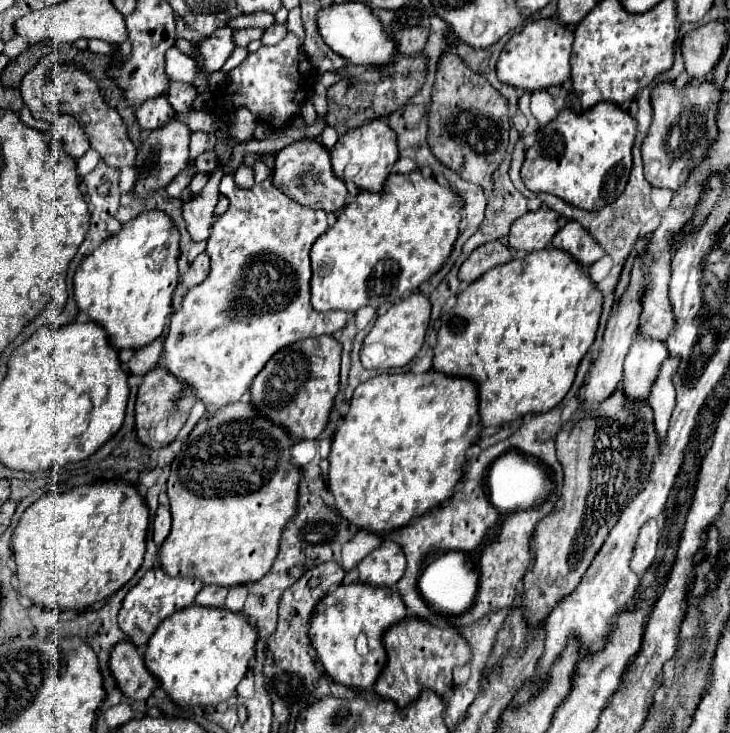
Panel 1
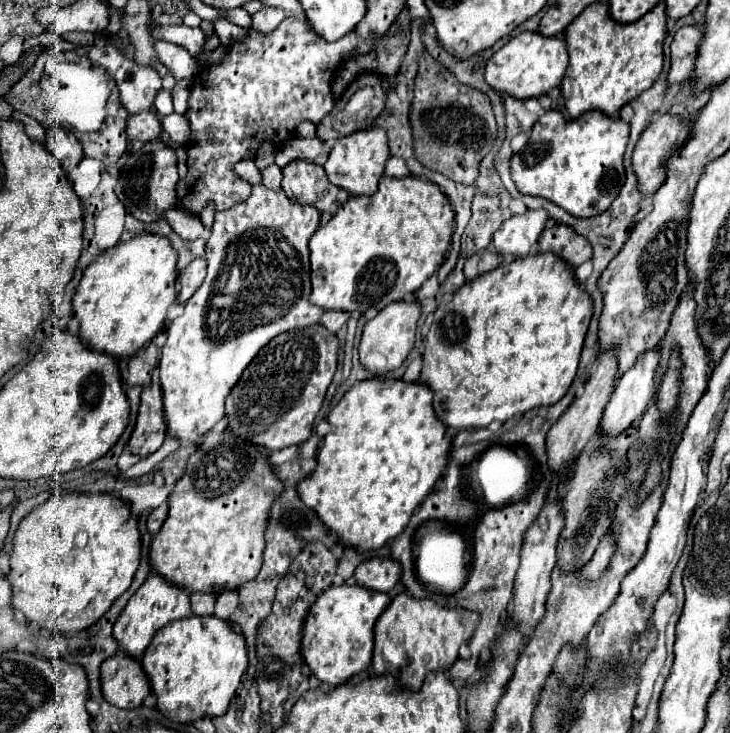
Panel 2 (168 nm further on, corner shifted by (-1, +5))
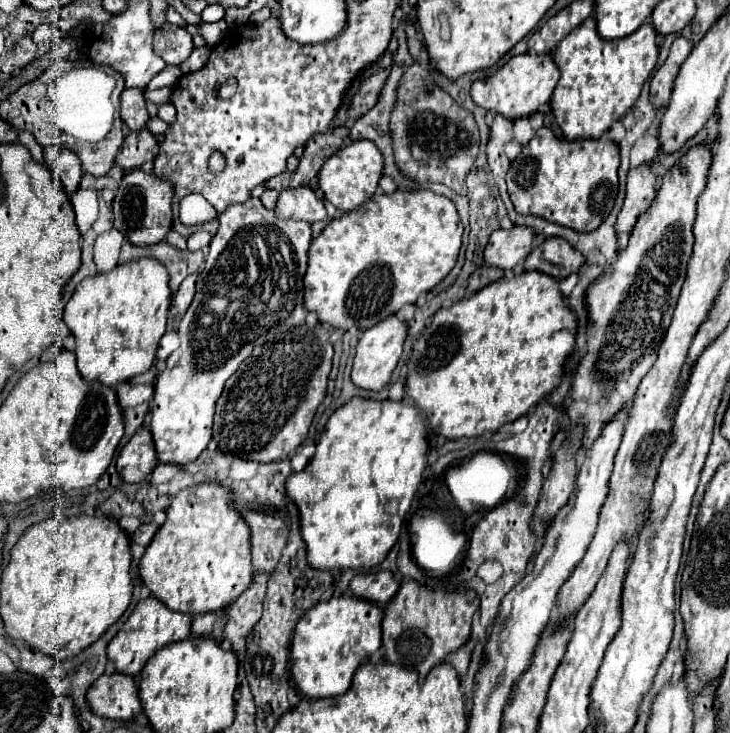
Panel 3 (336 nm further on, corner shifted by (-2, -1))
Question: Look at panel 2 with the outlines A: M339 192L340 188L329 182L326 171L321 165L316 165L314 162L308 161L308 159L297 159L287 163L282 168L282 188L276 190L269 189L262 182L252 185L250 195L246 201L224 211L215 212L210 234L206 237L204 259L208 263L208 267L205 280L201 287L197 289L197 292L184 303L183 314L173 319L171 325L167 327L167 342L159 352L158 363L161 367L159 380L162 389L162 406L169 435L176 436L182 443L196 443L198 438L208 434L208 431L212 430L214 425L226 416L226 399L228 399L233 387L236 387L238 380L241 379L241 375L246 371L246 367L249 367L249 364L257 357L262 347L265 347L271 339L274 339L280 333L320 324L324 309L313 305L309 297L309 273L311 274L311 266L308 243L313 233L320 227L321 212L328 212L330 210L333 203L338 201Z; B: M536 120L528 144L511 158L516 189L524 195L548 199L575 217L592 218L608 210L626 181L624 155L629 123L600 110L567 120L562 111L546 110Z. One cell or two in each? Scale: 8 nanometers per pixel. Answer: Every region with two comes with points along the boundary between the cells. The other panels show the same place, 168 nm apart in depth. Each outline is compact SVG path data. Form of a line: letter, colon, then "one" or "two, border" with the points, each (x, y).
A: two, border (282, 187), (284, 192), (293, 201), (312, 204), (320, 212)
B: one

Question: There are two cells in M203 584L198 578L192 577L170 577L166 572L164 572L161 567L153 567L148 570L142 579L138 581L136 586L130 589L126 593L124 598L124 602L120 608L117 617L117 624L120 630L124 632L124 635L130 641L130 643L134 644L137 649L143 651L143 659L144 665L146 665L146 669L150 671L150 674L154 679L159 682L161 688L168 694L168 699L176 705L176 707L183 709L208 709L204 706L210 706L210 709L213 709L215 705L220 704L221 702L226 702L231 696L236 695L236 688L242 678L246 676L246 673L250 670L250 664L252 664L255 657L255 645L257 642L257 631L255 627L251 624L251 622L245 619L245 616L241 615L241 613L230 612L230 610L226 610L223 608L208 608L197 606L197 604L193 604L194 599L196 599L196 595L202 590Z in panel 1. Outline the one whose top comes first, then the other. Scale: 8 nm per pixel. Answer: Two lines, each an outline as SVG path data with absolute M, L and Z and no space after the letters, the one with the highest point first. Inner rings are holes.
M161 567L148 570L136 586L126 593L117 617L117 624L124 635L137 649L144 651L148 639L159 624L168 616L175 615L183 608L191 607L203 584L198 578L170 577Z
M192 603L191 607L183 608L183 611L168 616L159 624L142 652L144 665L176 707L208 709L204 706L210 706L213 709L215 705L236 695L238 684L249 672L250 664L254 660L257 637L255 627L241 613L230 612L224 607L208 608Z

